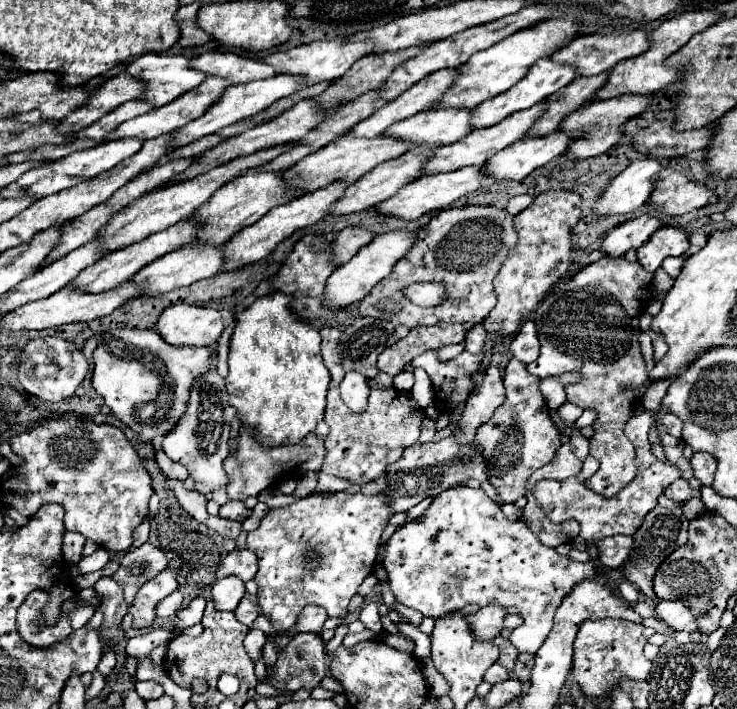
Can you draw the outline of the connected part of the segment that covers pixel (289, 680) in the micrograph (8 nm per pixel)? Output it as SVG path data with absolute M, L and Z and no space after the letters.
M300 633L278 655L274 673L266 683L282 693L314 689L326 675L326 645L318 633Z

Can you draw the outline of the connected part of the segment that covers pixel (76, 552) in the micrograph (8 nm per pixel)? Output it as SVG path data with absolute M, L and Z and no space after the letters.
M66 533L66 535L64 535L64 545L62 545L64 559L66 559L68 563L78 563L78 561L82 559L84 543L86 543L86 539L84 539L80 533Z

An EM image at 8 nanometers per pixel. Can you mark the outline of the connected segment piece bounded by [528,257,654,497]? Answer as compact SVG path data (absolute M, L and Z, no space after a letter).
M602 257L600 261L582 267L576 275L554 285L554 289L542 299L532 317L540 339L540 357L528 365L528 371L540 379L576 371L580 375L580 381L576 385L566 385L568 401L580 405L582 409L594 409L598 413L598 419L594 423L594 437L590 439L590 455L600 461L600 469L594 473L594 477L590 477L586 485L604 497L616 495L634 479L634 445L630 445L630 441L624 437L624 425L648 387L646 363L640 355L638 343L638 319L646 307L644 301L650 299L652 277L654 275L648 273L640 263L630 263L624 257Z

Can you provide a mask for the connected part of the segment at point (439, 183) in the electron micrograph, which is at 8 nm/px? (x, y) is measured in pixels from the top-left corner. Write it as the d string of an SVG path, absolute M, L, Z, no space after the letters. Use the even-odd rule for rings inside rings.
M472 165L470 167L462 167L458 171L440 173L440 175L434 175L434 177L418 177L418 179L410 181L410 185L402 187L394 197L378 203L374 207L374 211L380 213L380 215L386 213L388 217L398 217L398 219L402 217L402 221L414 221L414 219L418 219L424 213L450 207L456 199L480 189L484 183L486 183L486 175L478 167L472 167Z

